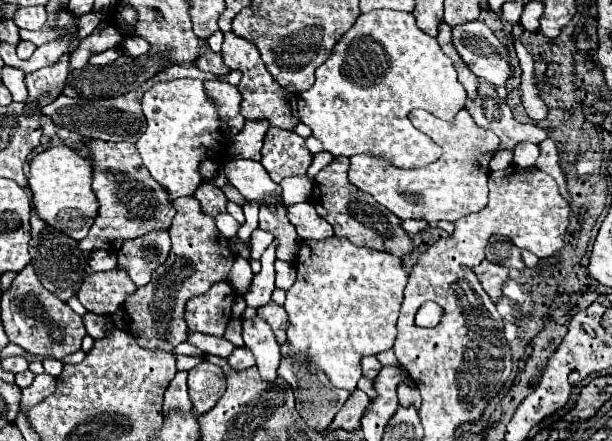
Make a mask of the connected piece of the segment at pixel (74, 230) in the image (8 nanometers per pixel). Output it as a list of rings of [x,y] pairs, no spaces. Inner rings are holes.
[[[53,146],[37,154],[29,164],[29,186],[37,214],[53,228],[65,232],[75,240],[83,240],[95,222],[99,202],[91,188],[93,164],[69,146]]]

